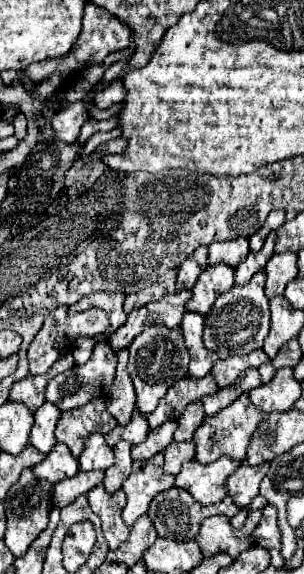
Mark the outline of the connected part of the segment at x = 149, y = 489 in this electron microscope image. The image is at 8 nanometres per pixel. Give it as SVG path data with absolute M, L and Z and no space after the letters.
M156 454L142 462L134 462L132 472L122 486L128 498L128 504L122 510L122 518L126 526L130 528L136 522L136 518L146 514L148 504L156 494L172 486L174 486L174 476L162 470L162 454Z

